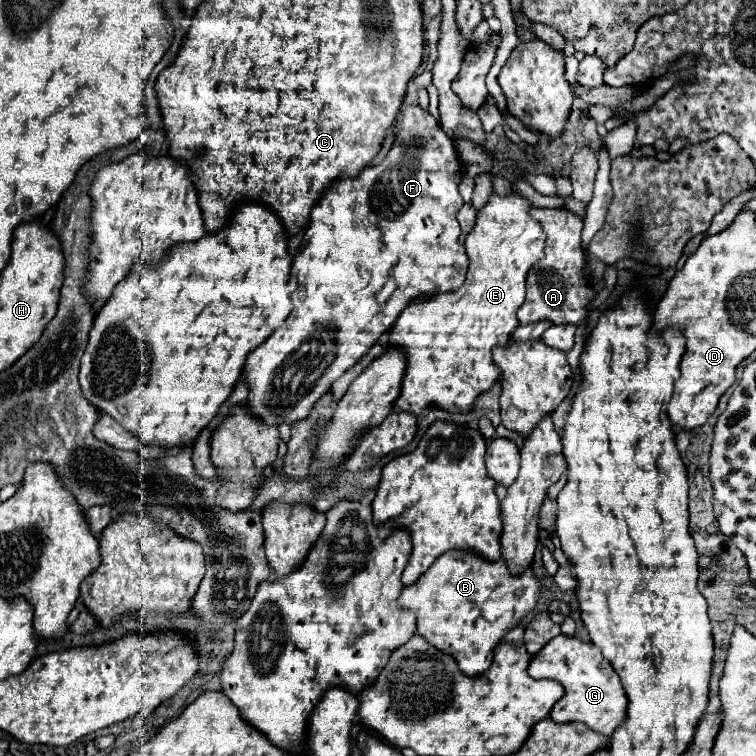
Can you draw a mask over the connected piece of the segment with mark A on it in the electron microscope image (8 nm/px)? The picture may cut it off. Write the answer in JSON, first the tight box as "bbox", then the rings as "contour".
{"bbox":[518,208,596,326],"contour":[[[534,208],[530,210],[534,220],[542,222],[542,230],[546,232],[544,258],[530,266],[526,276],[526,302],[518,310],[518,320],[522,326],[548,320],[552,324],[574,324],[580,326],[586,320],[588,306],[596,298],[596,292],[590,288],[590,282],[584,274],[586,252],[580,244],[582,220],[566,208]]]}

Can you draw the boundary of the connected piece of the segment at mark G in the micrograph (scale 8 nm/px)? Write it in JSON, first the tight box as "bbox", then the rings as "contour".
{"bbox":[528,634,628,736],"contour":[[[560,634],[554,640],[550,640],[550,644],[546,644],[542,652],[538,652],[530,660],[528,674],[536,680],[540,678],[558,680],[566,688],[566,694],[562,696],[562,700],[558,700],[558,704],[550,712],[550,718],[556,722],[584,722],[596,732],[612,736],[618,724],[622,724],[622,720],[626,718],[628,698],[618,680],[618,674],[614,672],[614,668],[610,668],[610,662],[592,642]]]}

